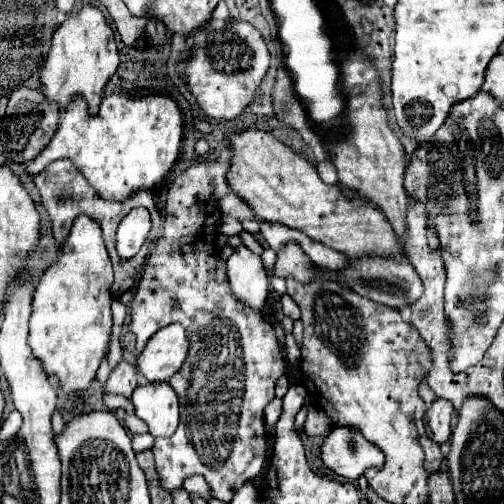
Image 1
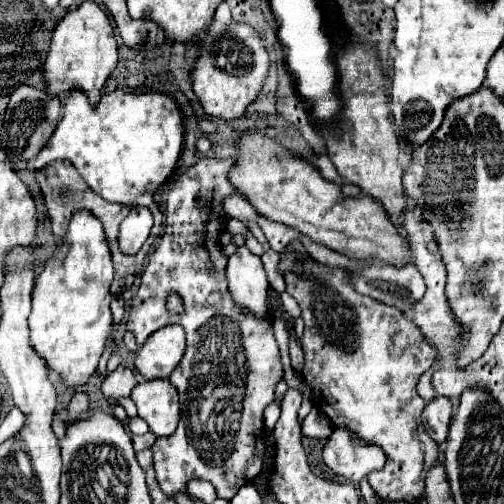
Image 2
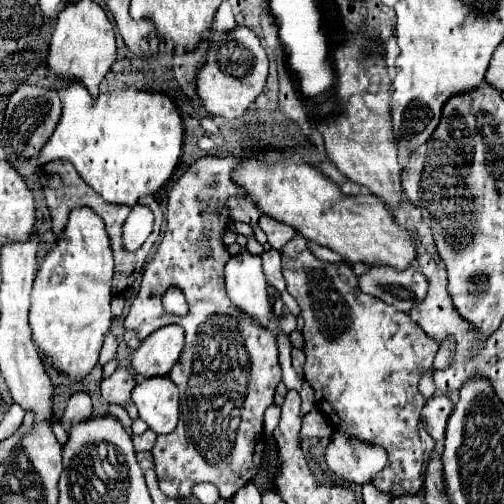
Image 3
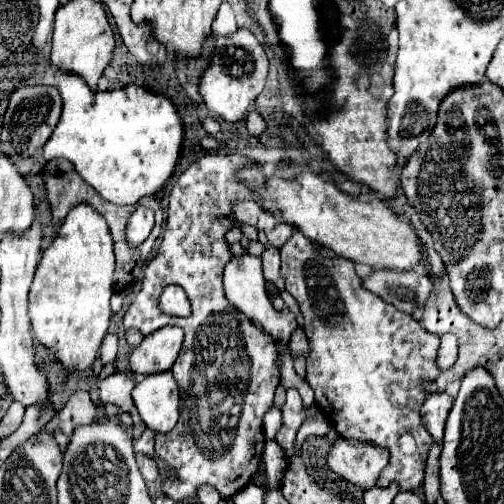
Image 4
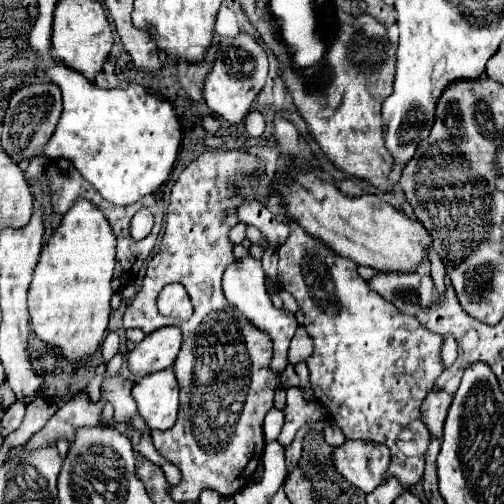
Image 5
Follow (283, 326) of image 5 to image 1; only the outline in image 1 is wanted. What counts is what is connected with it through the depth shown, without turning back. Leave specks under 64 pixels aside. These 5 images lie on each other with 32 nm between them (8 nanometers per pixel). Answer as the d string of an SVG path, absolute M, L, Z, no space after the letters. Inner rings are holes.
M238 246L234 250L234 254L228 258L228 282L230 282L232 294L238 302L250 306L256 312L264 310L266 296L268 296L268 276L266 276L266 270L262 266L260 256L252 254L246 246Z

